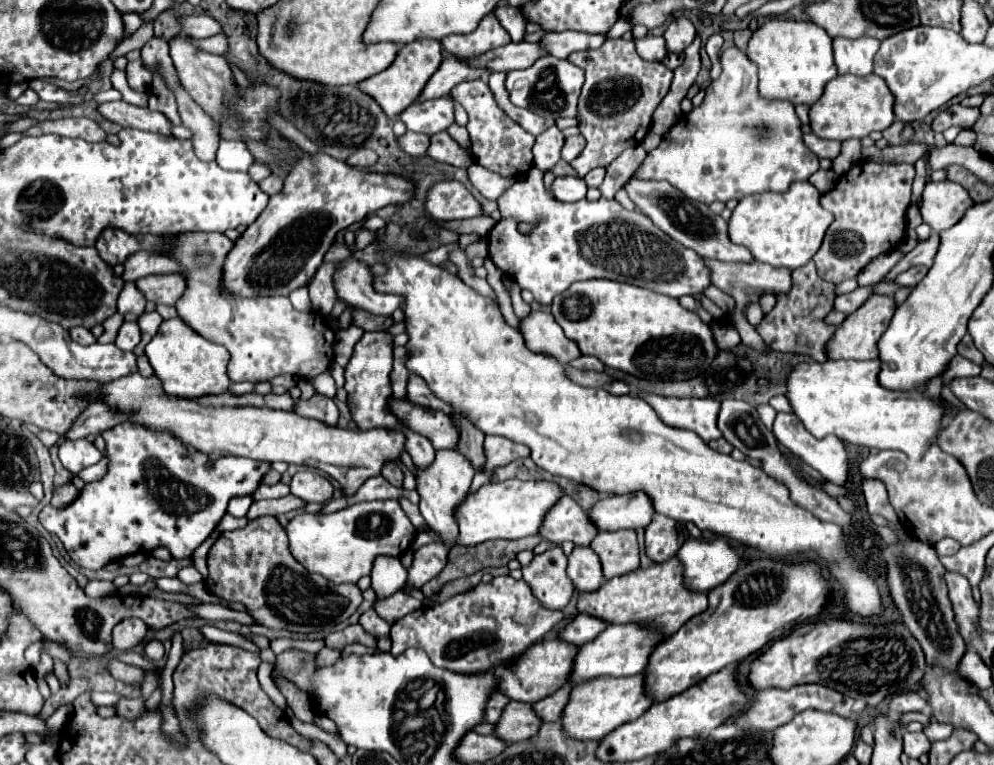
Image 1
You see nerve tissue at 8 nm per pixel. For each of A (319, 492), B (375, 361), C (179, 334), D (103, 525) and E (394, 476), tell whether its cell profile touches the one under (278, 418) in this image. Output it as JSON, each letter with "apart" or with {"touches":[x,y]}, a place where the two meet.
{"A":{"touches":[320,473]},"B":{"touches":[378,427]},"C":{"touches":[169,393]},"D":{"touches":[170,435]},"E":{"touches":[385,462]}}

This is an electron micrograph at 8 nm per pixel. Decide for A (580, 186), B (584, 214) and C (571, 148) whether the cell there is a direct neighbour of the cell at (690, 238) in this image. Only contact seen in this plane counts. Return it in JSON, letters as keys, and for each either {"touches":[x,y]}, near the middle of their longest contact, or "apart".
{"A":"apart","B":{"touches":[669,235]},"C":"apart"}

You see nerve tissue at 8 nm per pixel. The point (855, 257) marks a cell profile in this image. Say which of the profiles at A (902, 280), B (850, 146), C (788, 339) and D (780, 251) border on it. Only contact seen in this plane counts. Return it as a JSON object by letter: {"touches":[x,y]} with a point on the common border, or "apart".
{"A":"apart","B":{"touches":[849,169]},"C":{"touches":[819,275]},"D":{"touches":[828,226]}}

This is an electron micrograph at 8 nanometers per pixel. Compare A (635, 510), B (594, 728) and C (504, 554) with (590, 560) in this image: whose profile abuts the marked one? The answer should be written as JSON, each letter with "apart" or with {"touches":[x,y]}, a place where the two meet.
{"A":"apart","B":"apart","C":"apart"}

